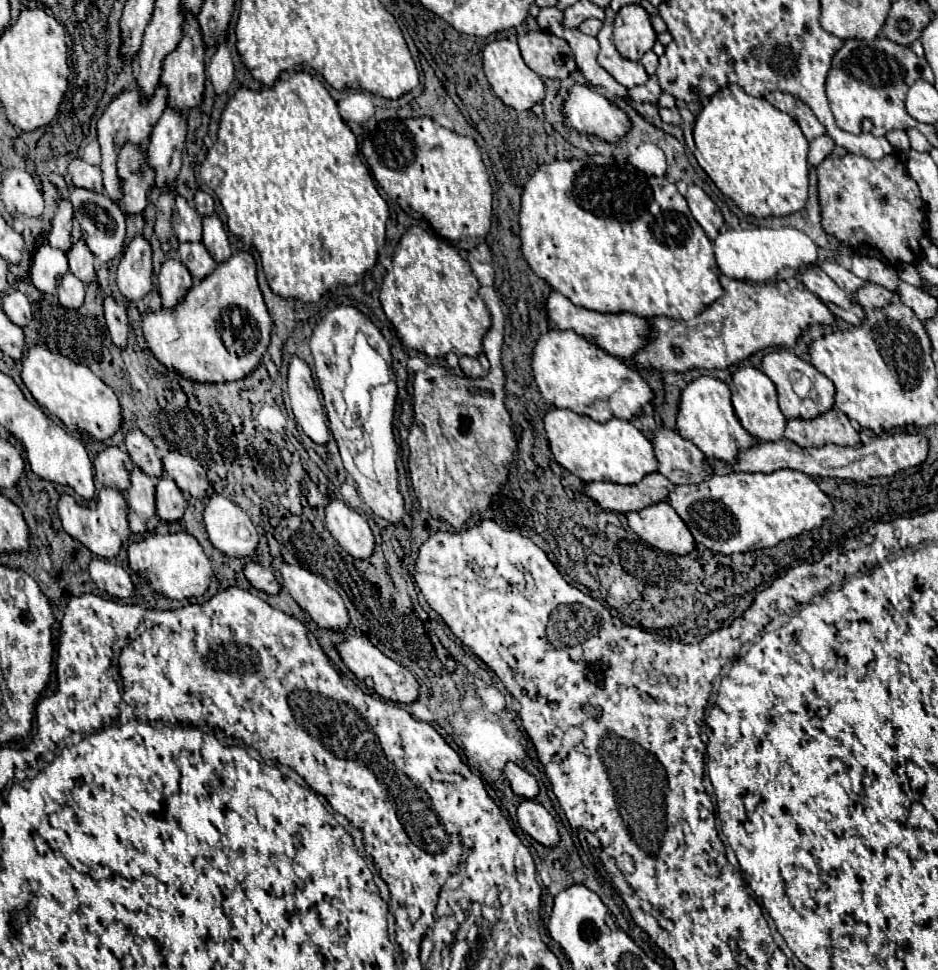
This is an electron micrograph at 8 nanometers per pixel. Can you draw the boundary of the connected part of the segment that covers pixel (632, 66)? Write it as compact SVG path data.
M607 16L607 20L603 22L603 28L597 34L597 42L601 46L597 62L623 86L633 88L639 84L647 82L647 72L639 62L631 62L625 60L623 56L619 56L619 52L615 50L613 44L613 16Z

